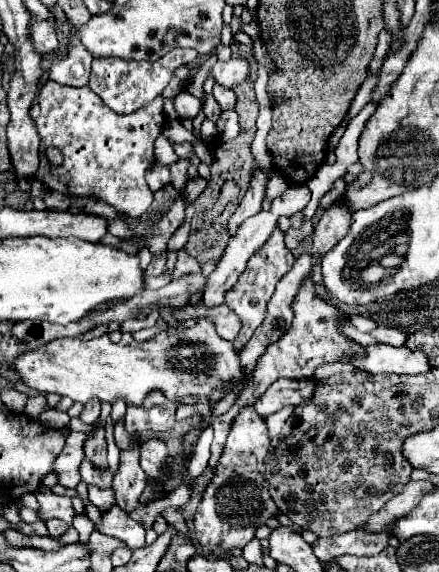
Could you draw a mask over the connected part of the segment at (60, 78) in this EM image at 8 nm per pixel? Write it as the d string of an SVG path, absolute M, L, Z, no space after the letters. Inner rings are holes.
M71 44L65 60L53 60L49 78L65 86L86 86L91 73L91 52L83 44Z

